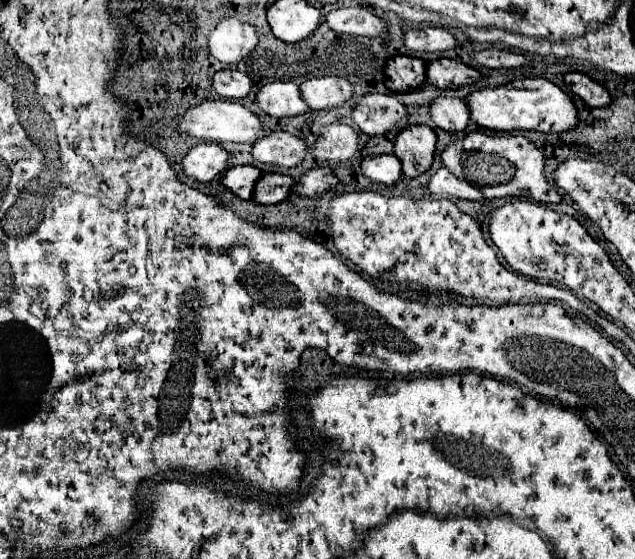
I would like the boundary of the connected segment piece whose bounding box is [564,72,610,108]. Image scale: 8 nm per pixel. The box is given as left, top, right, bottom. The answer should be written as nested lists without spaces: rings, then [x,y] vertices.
[[[568,72],[568,74],[564,74],[564,82],[566,82],[566,86],[568,86],[576,96],[580,96],[588,106],[600,108],[600,106],[610,104],[610,94],[608,94],[598,82],[594,82],[592,78],[588,78],[586,74]]]

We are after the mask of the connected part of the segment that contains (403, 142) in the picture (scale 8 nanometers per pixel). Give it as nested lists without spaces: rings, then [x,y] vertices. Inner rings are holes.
[[[414,124],[398,132],[394,140],[394,154],[402,162],[402,174],[406,178],[416,178],[426,172],[434,162],[436,134],[432,128]]]

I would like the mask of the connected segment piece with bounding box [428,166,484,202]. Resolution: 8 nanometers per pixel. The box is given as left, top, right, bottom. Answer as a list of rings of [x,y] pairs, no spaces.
[[[440,166],[430,182],[428,182],[428,190],[434,194],[434,196],[442,196],[442,198],[464,198],[464,200],[484,200],[484,196],[474,188],[470,186],[468,182],[462,182],[458,180],[456,176],[452,176],[444,166]]]

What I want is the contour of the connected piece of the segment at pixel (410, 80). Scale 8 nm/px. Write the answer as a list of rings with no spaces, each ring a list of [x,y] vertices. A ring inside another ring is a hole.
[[[396,56],[384,68],[386,86],[422,86],[426,80],[426,62],[412,56]]]

